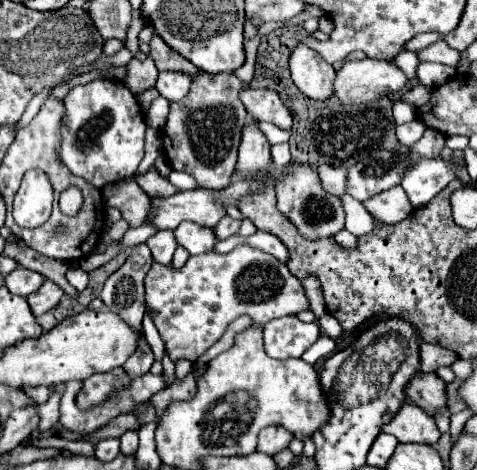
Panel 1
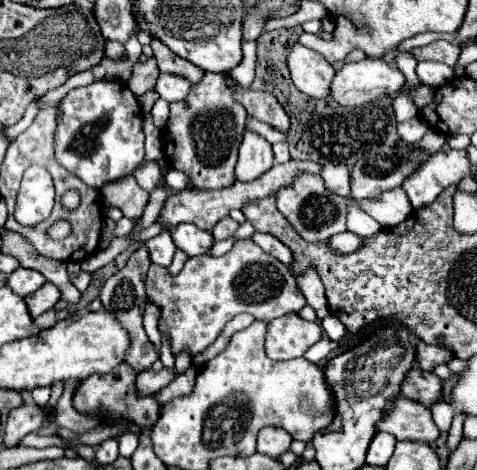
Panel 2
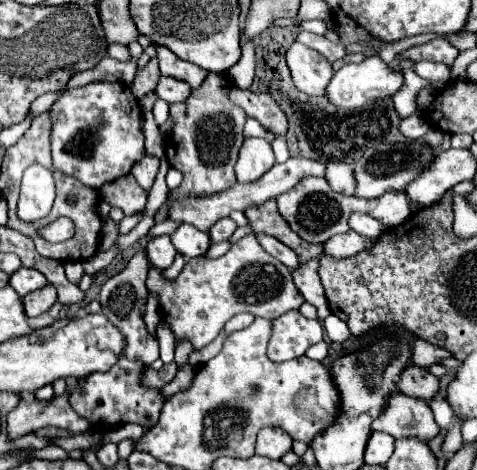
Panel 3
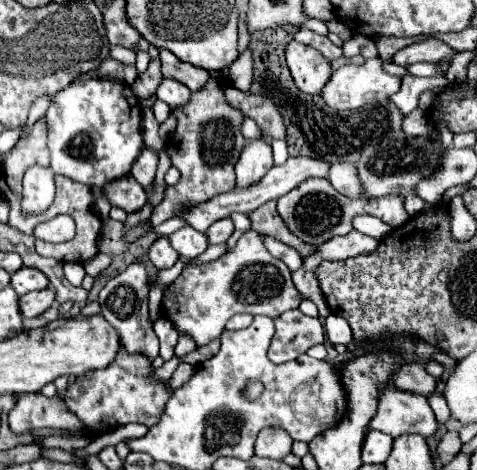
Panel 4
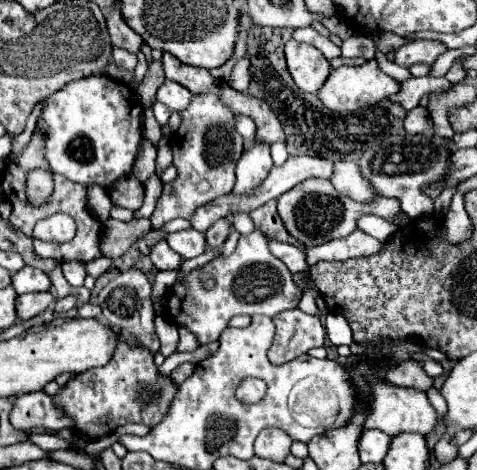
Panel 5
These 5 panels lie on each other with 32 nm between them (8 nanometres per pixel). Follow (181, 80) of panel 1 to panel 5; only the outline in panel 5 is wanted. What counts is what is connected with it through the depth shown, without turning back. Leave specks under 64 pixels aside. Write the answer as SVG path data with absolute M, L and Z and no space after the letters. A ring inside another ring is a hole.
M164 80L164 84L158 88L158 94L156 94L156 100L166 104L172 112L184 110L190 104L190 98L192 98L190 90L174 80Z

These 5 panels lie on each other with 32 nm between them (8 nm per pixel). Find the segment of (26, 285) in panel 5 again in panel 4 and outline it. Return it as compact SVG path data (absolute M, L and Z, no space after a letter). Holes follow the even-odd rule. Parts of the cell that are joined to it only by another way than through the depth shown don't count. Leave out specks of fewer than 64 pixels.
M20 268L18 272L12 274L12 280L10 280L12 288L18 292L18 296L24 296L32 290L44 290L48 288L48 278L42 274L42 272L36 272L34 268Z

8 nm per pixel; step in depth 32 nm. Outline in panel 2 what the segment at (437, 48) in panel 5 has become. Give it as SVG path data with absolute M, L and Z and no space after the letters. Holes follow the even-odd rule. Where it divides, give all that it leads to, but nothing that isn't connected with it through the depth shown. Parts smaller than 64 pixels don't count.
M436 40L424 48L412 50L416 60L432 60L432 62L442 62L448 66L454 66L458 60L458 48L452 48L446 40Z

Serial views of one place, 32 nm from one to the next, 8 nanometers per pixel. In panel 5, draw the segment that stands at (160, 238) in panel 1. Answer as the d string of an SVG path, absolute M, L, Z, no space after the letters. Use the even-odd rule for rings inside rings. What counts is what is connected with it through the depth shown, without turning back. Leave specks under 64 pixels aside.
M160 240L158 244L152 246L150 260L158 270L172 270L172 268L180 266L180 262L182 262L182 258L168 246L166 240Z

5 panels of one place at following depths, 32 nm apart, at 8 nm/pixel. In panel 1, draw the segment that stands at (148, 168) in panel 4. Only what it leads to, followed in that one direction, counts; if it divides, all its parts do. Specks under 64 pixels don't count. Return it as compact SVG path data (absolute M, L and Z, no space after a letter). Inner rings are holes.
M150 168L144 176L140 176L138 178L138 184L150 194L150 196L172 196L172 194L176 194L178 192L178 188L176 186L172 186L168 180L164 180L158 172L156 172L156 168Z

